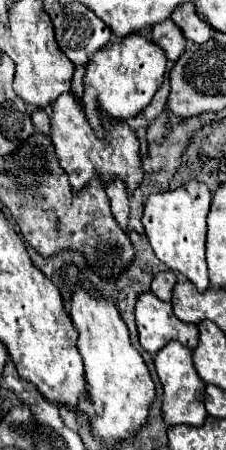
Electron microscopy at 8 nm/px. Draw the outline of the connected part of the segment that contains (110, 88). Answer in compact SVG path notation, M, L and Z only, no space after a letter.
M143 35L119 39L117 43L107 45L105 49L97 51L97 55L93 55L83 79L85 83L83 109L97 137L105 139L101 115L107 115L107 119L111 121L127 121L129 117L135 117L151 103L153 95L163 83L163 75L167 71L165 67L167 67L165 53L157 45L147 41Z

